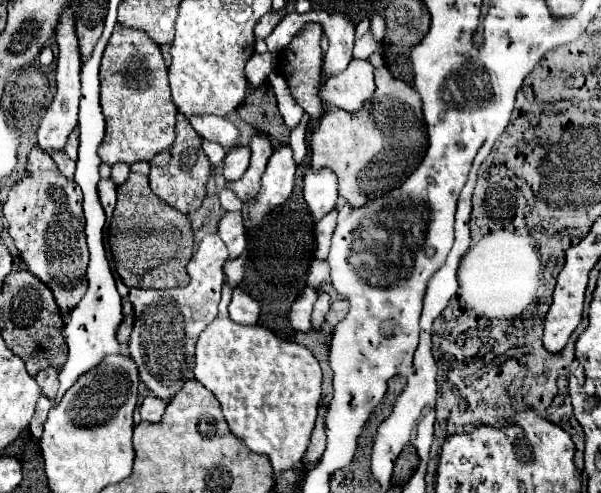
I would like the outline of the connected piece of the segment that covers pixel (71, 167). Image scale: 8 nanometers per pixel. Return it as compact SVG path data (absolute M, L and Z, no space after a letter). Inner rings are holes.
M55 152L53 154L53 160L57 164L57 168L63 172L63 176L67 178L73 178L73 172L75 172L75 162L65 154L65 152Z

